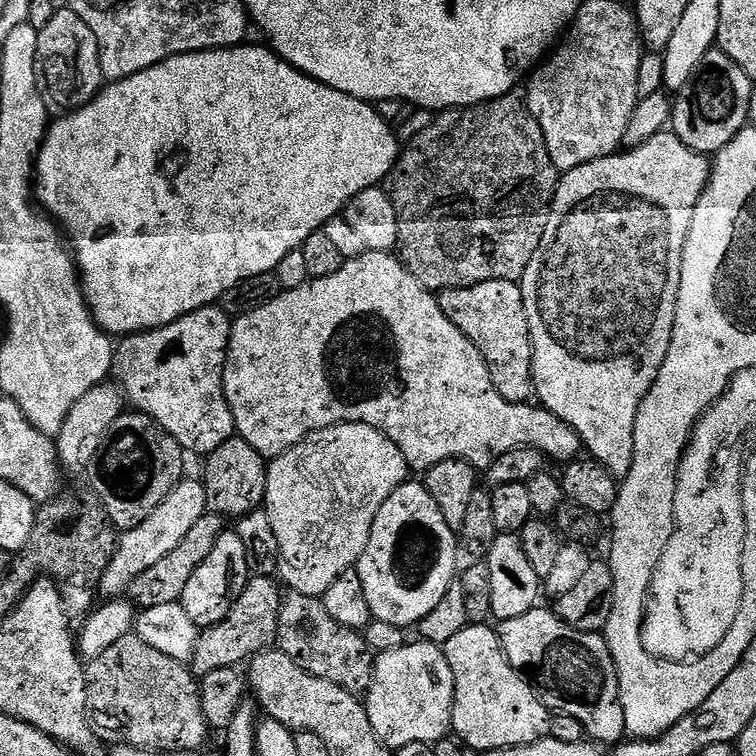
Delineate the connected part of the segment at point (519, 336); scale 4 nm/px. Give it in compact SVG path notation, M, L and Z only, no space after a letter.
M491 280L469 288L451 288L439 293L440 309L482 354L502 398L512 404L527 404L533 399L532 339L526 318L526 302L515 280Z

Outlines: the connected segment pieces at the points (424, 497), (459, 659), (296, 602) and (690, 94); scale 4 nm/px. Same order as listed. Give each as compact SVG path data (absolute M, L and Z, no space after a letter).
M405 482L382 502L382 510L374 518L374 526L370 530L370 542L366 542L366 550L354 571L362 578L362 590L366 590L366 602L370 602L373 617L390 626L403 630L415 629L442 602L442 594L457 579L456 554L458 536L450 526L446 526L446 518L442 518L442 510L438 510L438 502L430 498L423 483Z
M469 623L467 628L454 634L454 638L450 638L450 642L442 646L450 662L450 670L454 670L456 683L456 693L452 703L451 731L461 745L469 749L472 747L474 751L484 752L484 754L491 754L499 748L517 748L523 744L533 744L545 739L552 731L552 716L548 707L536 695L535 688L524 681L523 676L518 674L518 670L514 670L514 666L510 666L502 650L499 631L495 627L488 627L487 623Z
M289 591L280 602L276 644L279 651L284 652L286 658L290 658L302 670L314 674L314 678L326 678L326 682L334 682L334 686L342 686L342 690L347 692L364 694L374 683L373 650L357 629L342 626L330 618L323 599Z
M713 50L702 58L698 70L686 82L686 86L680 89L672 106L671 131L690 150L701 154L715 154L720 152L732 141L748 124L748 111L750 110L750 94L754 90L754 82L726 54L719 50Z

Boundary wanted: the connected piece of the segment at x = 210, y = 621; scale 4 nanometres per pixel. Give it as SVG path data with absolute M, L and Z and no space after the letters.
M226 530L214 542L214 550L210 550L206 562L202 562L198 570L194 570L186 590L182 590L179 604L184 607L186 614L190 614L190 622L194 622L197 628L209 628L222 622L226 614L230 614L234 602L238 602L249 579L246 546L242 546L242 538L238 538L234 530Z

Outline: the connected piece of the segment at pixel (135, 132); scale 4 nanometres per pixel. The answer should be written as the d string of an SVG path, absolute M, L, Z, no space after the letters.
M237 46L235 48L221 48L214 52L191 52L170 58L166 62L158 62L158 66L150 66L150 70L142 70L125 80L117 80L109 83L100 89L91 102L82 106L77 112L66 116L61 116L49 127L48 135L44 137L44 145L40 148L38 157L38 200L42 205L43 211L51 219L55 220L62 229L67 243L70 245L75 258L76 266L80 274L80 283L84 286L84 296L88 300L88 308L96 320L96 324L106 333L116 338L133 336L136 332L149 332L152 328L165 328L170 322L182 318L199 308L206 308L215 305L226 294L226 290L234 290L238 282L246 278L261 276L267 272L275 273L278 262L286 258L286 254L297 251L310 238L310 234L321 231L330 218L341 215L344 207L351 202L362 190L375 188L383 185L392 175L392 168L396 165L396 158L402 151L401 141L394 131L393 125L387 124L378 113L375 107L369 101L359 100L350 94L342 94L342 90L334 90L322 82L318 82L313 76L305 76L304 73L287 64L282 57L277 56L271 47L250 48L247 46Z

